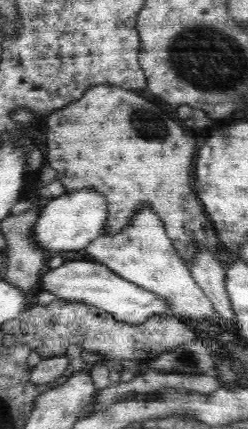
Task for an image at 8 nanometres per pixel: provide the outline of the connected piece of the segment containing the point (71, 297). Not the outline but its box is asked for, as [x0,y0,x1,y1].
[39,261,171,325]

